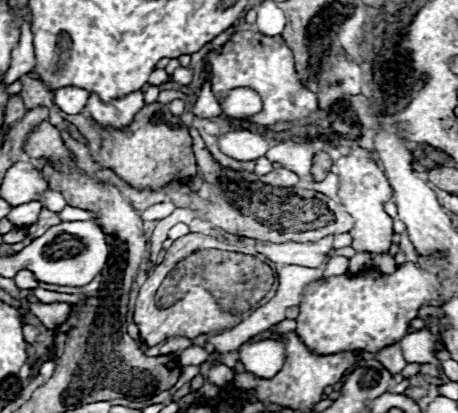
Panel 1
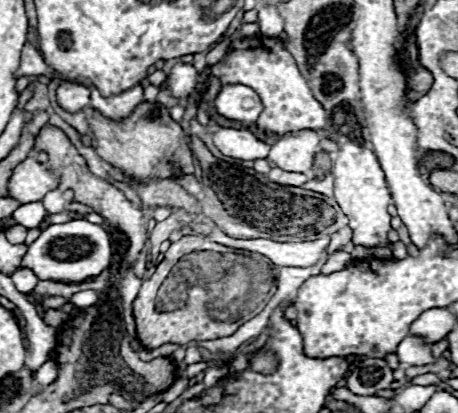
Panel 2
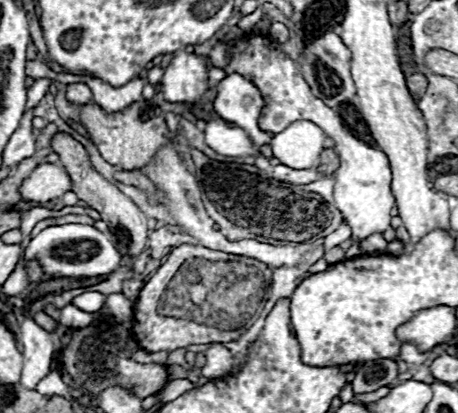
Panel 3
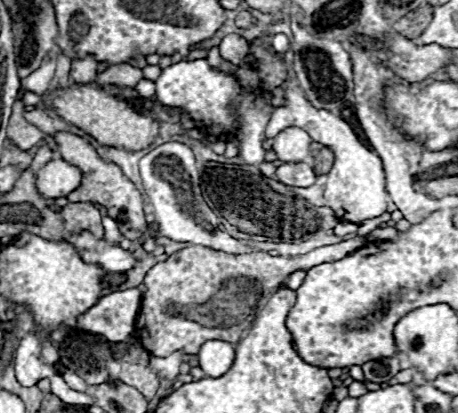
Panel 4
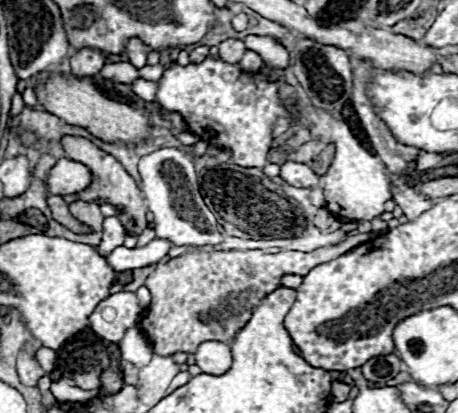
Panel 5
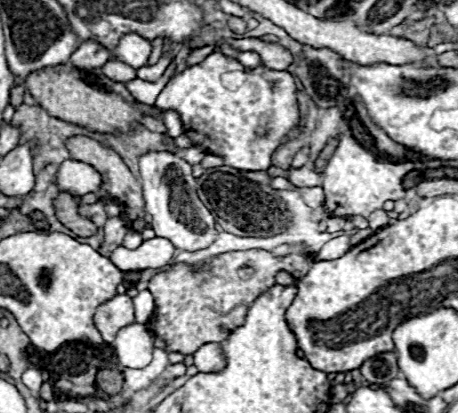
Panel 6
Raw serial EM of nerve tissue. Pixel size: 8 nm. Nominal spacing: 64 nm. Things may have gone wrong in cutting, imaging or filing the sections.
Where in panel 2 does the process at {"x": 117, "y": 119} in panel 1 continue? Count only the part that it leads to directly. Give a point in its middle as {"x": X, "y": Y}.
{"x": 119, "y": 106}

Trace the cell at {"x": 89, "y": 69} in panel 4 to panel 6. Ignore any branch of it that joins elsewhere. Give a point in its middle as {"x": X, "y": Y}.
{"x": 91, "y": 56}

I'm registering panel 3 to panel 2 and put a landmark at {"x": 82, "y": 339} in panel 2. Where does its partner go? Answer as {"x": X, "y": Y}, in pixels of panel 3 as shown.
{"x": 81, "y": 344}

